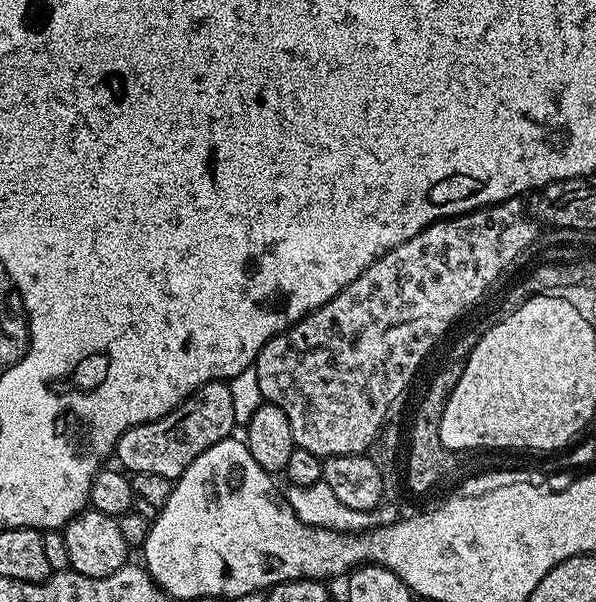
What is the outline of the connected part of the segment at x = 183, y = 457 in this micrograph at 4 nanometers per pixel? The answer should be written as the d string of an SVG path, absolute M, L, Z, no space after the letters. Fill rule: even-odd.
M209 381L199 387L195 393L188 395L168 415L155 421L140 423L124 435L116 443L114 453L117 464L127 474L147 473L148 475L164 475L177 479L196 463L199 455L204 455L208 447L225 441L235 432L235 408L229 384L224 381Z

